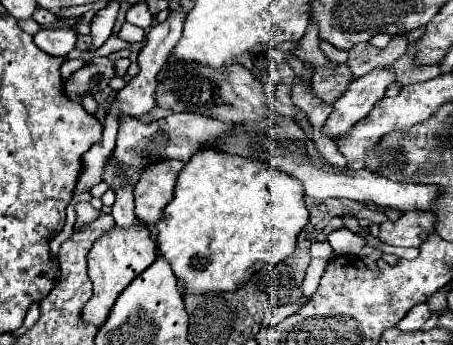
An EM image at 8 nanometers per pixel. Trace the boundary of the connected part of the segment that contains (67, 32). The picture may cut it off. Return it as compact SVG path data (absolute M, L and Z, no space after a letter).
M77 19L69 27L43 27L39 33L33 35L33 41L41 51L55 57L65 57L71 49L75 49L75 43L77 43L75 25L79 21L81 19Z

